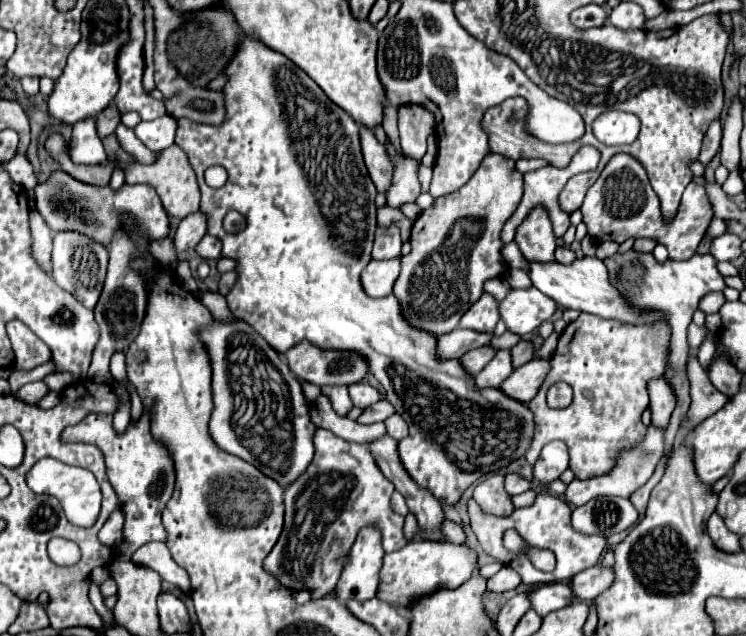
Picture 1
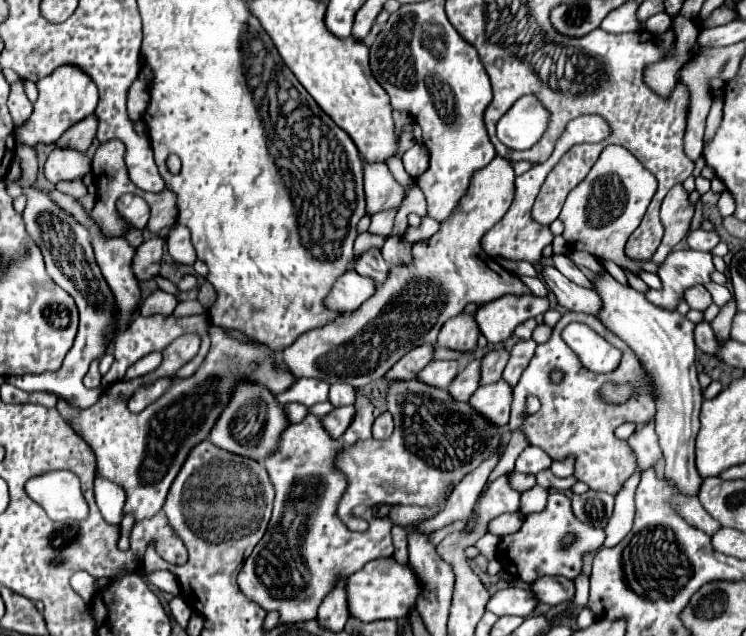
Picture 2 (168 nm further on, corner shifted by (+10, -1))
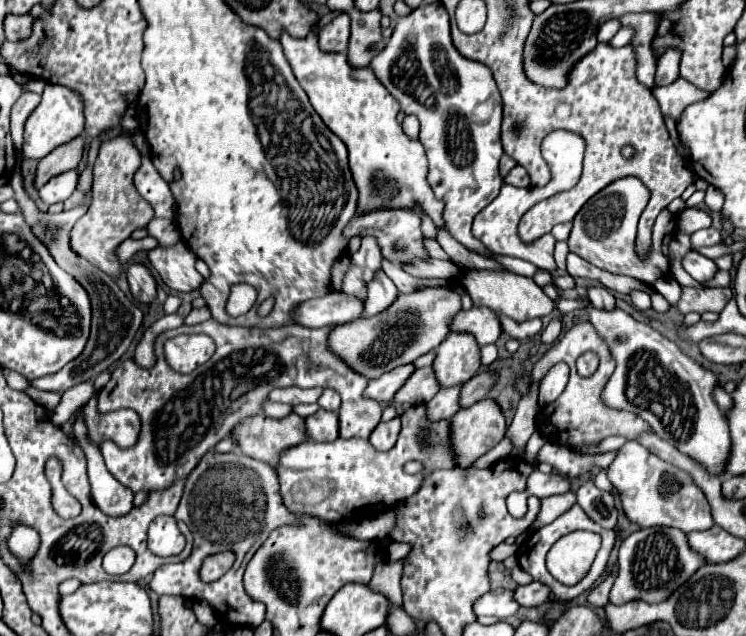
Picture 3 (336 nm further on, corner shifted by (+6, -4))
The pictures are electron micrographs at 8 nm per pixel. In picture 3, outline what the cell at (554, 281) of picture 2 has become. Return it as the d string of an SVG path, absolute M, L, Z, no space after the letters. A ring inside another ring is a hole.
M588 298L580 300L586 304L584 310L590 322L608 342L608 348L616 358L616 370L602 390L602 402L608 408L638 414L662 440L720 476L730 454L730 432L726 416L710 396L716 386L716 376L688 358L676 342L664 338L652 326L634 320L624 310L598 310Z

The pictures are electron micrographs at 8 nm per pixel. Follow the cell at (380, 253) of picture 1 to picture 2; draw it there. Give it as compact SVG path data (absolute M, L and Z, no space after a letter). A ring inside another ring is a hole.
M376 249L366 251L366 253L358 259L358 263L356 263L356 273L362 275L362 277L366 275L366 277L374 279L376 285L382 285L382 283L386 281L388 271L390 271L390 269L388 269L386 261L382 259L380 251L376 251Z

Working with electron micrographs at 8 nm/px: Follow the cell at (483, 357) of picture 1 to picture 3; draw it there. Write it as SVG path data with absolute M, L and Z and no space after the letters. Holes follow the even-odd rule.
M426 366L426 368L416 368L416 372L410 376L410 380L398 390L396 394L396 402L406 402L406 404L422 404L422 402L430 402L430 398L434 398L434 394L438 394L438 380L434 378L434 368Z

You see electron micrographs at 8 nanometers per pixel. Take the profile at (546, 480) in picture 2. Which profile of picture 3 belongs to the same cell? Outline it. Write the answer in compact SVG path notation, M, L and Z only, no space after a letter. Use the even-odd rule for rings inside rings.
M626 442L618 450L614 462L608 466L606 474L612 486L620 492L620 502L626 516L640 528L674 526L686 532L694 532L708 530L710 524L714 524L710 516L710 506L700 488L694 486L692 478L676 466L660 460L656 454L652 454L638 442Z

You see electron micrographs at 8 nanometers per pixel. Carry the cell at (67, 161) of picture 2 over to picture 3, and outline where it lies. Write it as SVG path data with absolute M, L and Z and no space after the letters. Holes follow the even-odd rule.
M68 170L66 174L58 174L50 182L46 182L46 186L40 188L40 198L46 204L64 202L76 190L76 186L78 186L78 172Z

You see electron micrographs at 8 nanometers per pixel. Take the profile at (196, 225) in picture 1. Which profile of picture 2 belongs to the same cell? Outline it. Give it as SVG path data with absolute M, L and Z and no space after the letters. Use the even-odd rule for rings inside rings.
M150 239L136 249L136 255L132 259L132 271L138 281L150 281L158 275L164 247L164 239Z

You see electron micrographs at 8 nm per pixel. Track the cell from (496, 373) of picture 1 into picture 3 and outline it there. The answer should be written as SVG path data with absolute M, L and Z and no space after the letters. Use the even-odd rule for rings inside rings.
M450 386L446 390L440 390L426 406L428 406L428 416L430 420L442 420L442 418L452 418L462 406L458 406L458 394L462 386Z

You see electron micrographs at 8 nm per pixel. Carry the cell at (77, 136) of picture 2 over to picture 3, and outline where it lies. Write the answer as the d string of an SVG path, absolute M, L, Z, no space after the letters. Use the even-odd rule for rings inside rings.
M84 136L74 138L70 142L66 142L64 146L54 148L46 158L40 160L38 164L38 172L36 172L36 186L40 188L42 184L46 184L54 174L62 174L66 170L72 170L80 164L82 160L82 152L84 152Z

